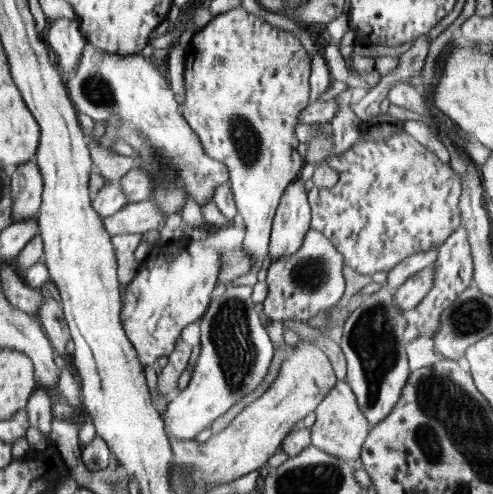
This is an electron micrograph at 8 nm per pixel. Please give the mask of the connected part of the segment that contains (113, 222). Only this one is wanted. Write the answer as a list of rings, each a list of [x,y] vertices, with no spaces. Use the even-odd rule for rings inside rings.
[[[151,198],[126,203],[122,209],[104,217],[104,228],[110,236],[116,234],[144,234],[148,230],[160,230],[166,222],[164,212],[158,208],[158,202]]]

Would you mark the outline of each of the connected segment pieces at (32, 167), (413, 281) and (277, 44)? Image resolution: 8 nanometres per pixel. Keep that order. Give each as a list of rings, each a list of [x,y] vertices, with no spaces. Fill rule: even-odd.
[[[33,157],[26,164],[11,170],[10,196],[14,200],[14,222],[36,218],[39,212],[44,185],[37,164]]]
[[[434,266],[426,267],[411,276],[394,291],[394,302],[404,313],[413,310],[434,285]]]
[[[241,6],[236,7],[224,14],[214,17],[205,27],[199,29],[193,34],[189,47],[185,50],[185,70],[184,70],[184,104],[180,107],[180,112],[186,122],[194,129],[198,135],[204,152],[214,160],[224,163],[229,173],[229,186],[233,192],[233,206],[236,211],[244,219],[246,233],[243,240],[243,248],[246,253],[250,253],[252,257],[252,268],[257,271],[262,268],[263,260],[268,258],[268,247],[270,247],[270,233],[272,232],[273,218],[282,200],[282,195],[286,187],[296,180],[298,172],[303,168],[304,162],[302,156],[296,150],[299,140],[295,135],[296,125],[299,123],[298,118],[300,112],[305,110],[309,104],[310,84],[309,77],[311,72],[311,58],[306,54],[306,50],[302,47],[300,40],[292,32],[286,32],[284,29],[276,28],[262,18],[248,13]]]

